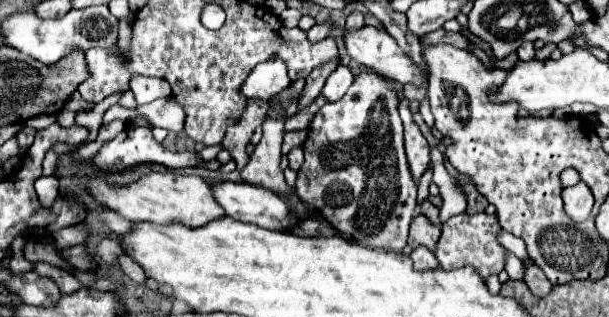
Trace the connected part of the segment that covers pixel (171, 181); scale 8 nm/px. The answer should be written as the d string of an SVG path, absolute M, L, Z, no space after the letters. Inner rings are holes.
M149 173L127 187L111 187L97 177L87 179L87 189L95 195L95 199L105 203L111 211L123 215L127 221L151 221L157 225L181 223L185 227L203 227L211 219L225 217L225 209L219 207L219 203L215 201L211 185L213 183L209 179L177 173Z

